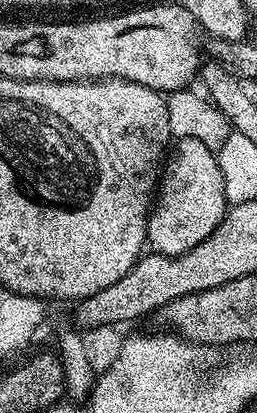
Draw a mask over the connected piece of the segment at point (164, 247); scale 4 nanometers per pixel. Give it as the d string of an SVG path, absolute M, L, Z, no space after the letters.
M197 139L178 140L164 166L154 206L150 210L148 246L159 255L186 254L212 235L224 218L228 205L216 154Z

